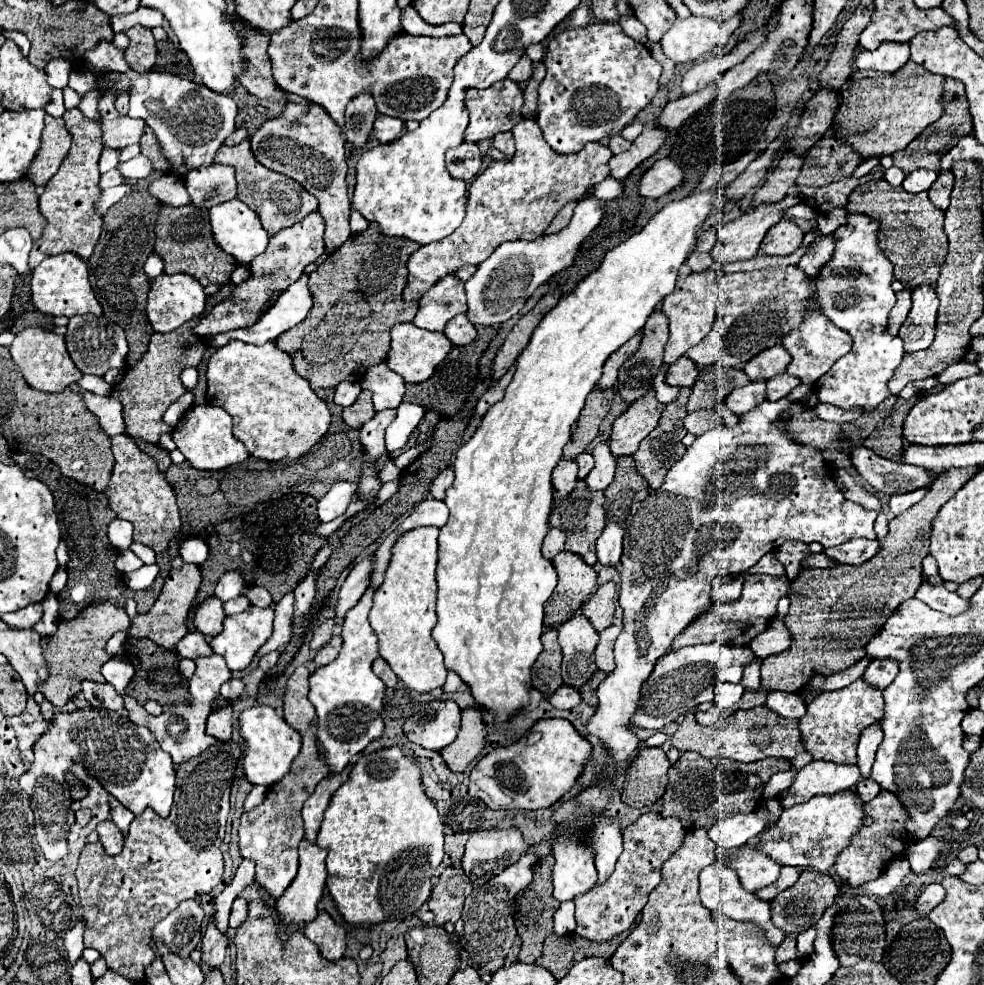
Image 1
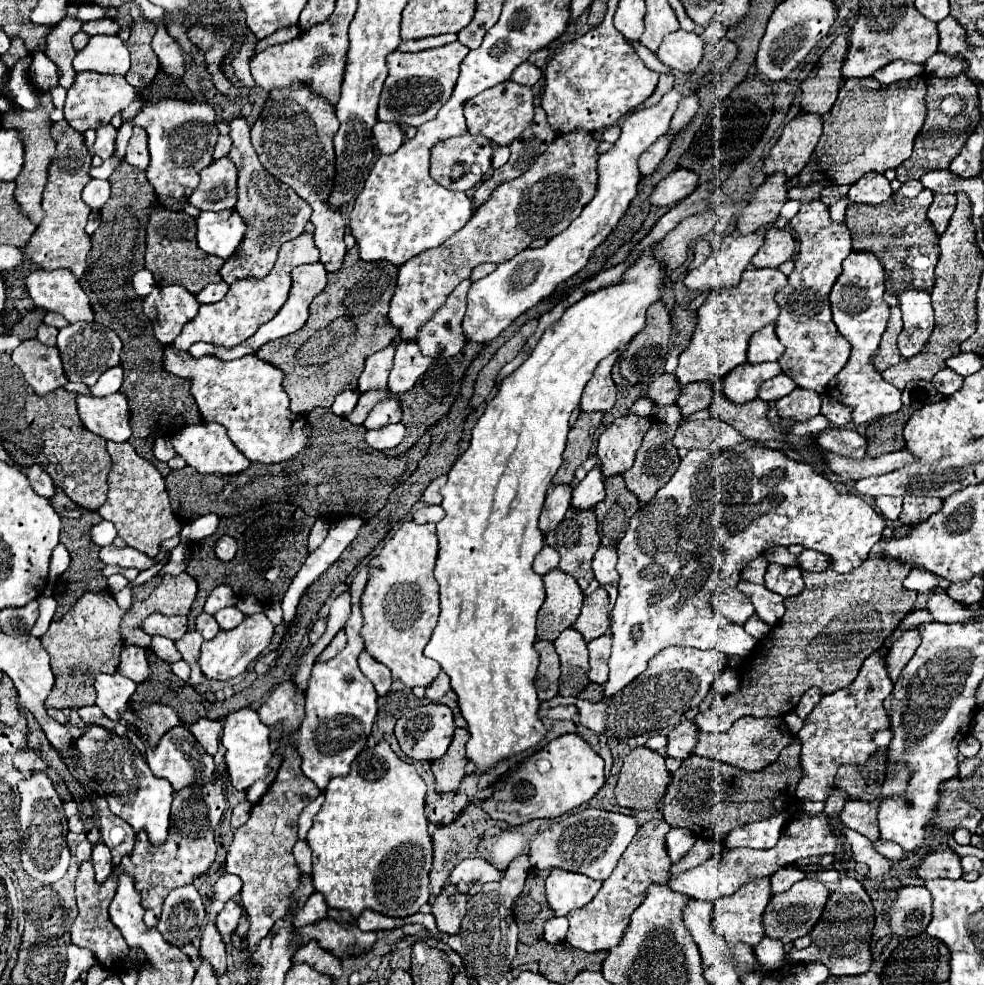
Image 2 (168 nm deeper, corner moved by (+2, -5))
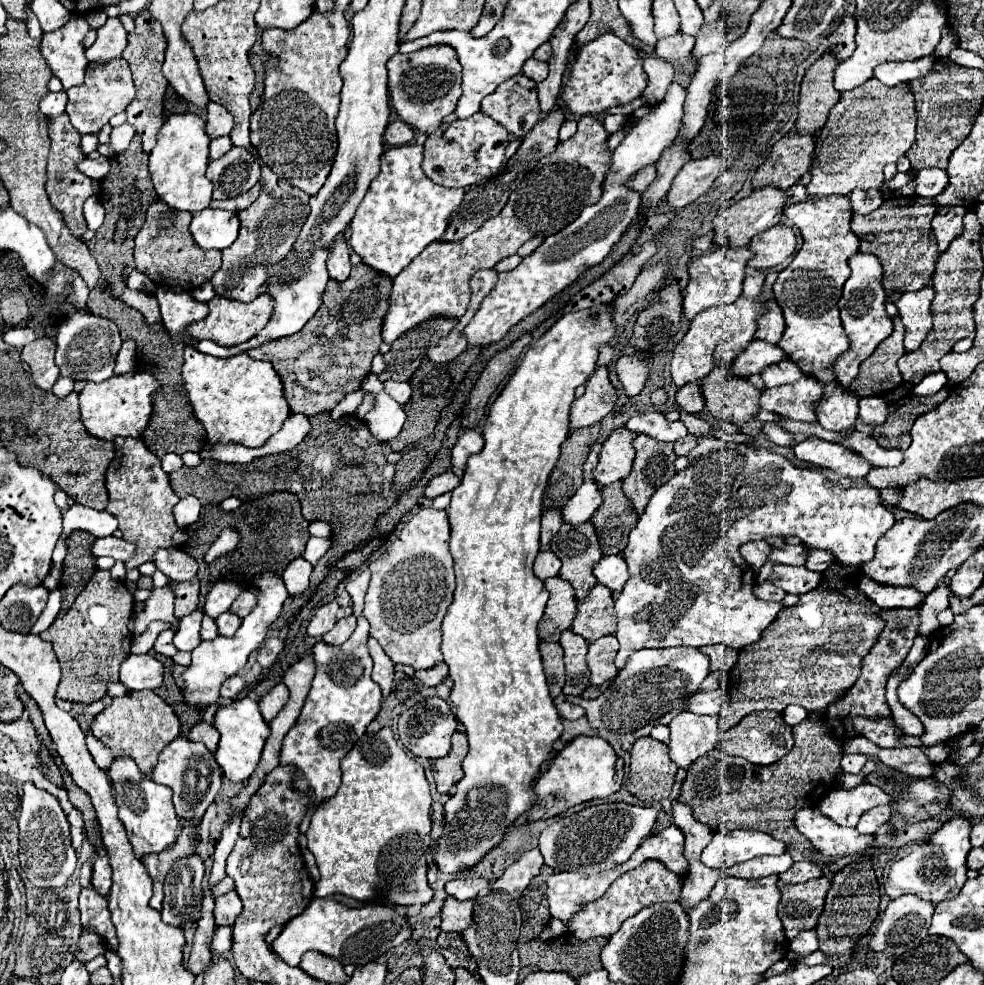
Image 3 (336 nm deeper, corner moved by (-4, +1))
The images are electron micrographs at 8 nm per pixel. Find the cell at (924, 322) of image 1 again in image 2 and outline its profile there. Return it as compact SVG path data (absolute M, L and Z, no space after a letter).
M906 290L898 296L898 300L904 320L904 330L898 336L898 348L904 358L910 358L926 346L934 326L934 310L928 292Z

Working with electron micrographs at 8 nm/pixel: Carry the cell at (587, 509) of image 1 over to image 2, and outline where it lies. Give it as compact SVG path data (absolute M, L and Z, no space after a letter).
M570 506L564 520L558 524L558 528L546 534L546 544L550 544L552 548L558 548L558 552L560 552L558 568L568 572L570 576L574 576L582 590L594 580L594 572L592 572L590 562L592 562L592 558L600 546L598 522L596 522L594 510L574 510L574 506Z

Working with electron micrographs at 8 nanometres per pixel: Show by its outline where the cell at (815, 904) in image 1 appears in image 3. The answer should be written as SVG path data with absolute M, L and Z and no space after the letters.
M824 876L818 880L808 880L804 884L784 884L780 880L778 888L782 894L778 916L784 924L786 938L792 940L802 930L812 930L822 914L830 880Z

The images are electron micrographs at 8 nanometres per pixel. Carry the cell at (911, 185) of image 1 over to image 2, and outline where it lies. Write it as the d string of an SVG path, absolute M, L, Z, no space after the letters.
M912 178L910 182L906 182L906 184L902 184L902 188L898 190L898 194L902 194L902 196L906 196L906 198L916 198L920 192L924 190L924 186L922 186L922 182L920 180L916 180L916 178Z

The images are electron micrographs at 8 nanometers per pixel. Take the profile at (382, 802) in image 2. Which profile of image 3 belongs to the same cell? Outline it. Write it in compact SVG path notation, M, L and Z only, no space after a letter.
M382 728L376 734L364 734L354 748L344 756L342 764L342 784L334 798L324 802L314 810L310 818L310 828L306 832L308 850L316 858L320 870L320 882L314 894L320 898L332 894L344 894L348 898L370 902L378 896L376 890L386 892L390 904L428 904L432 900L432 890L426 880L428 856L430 856L430 786L424 776L424 768L408 758L408 754L396 744L390 728Z

